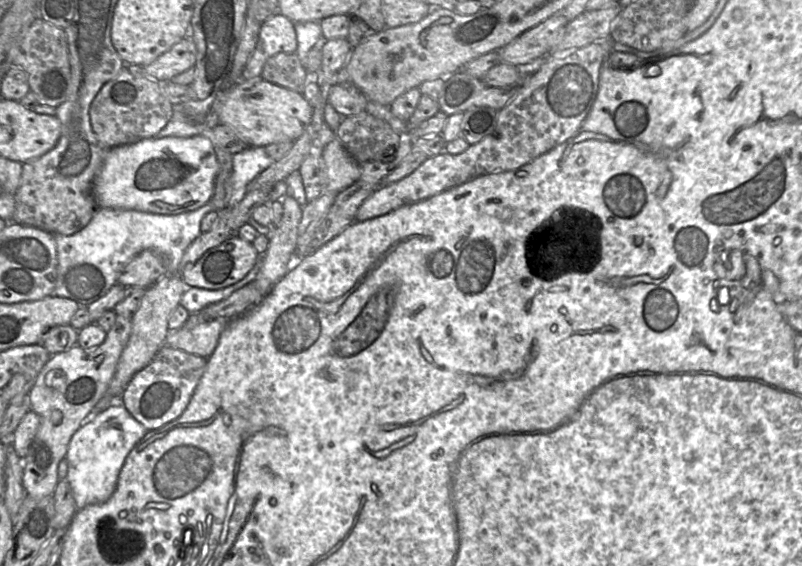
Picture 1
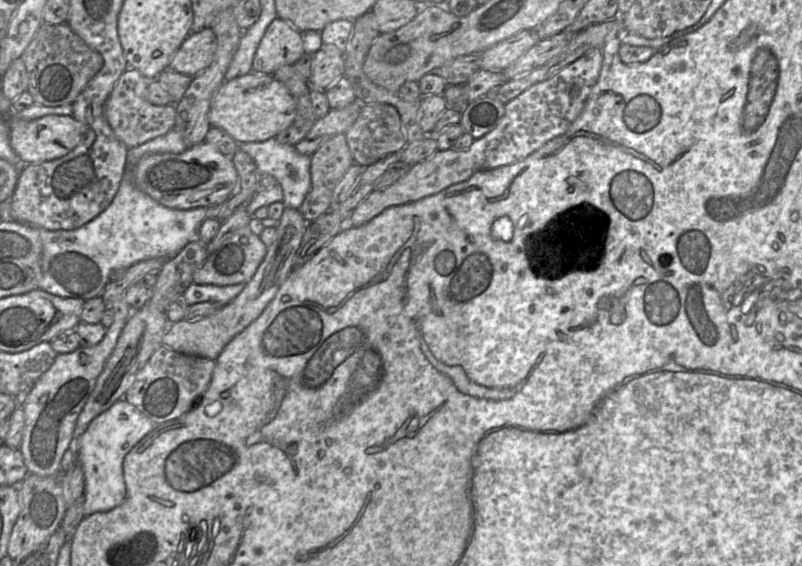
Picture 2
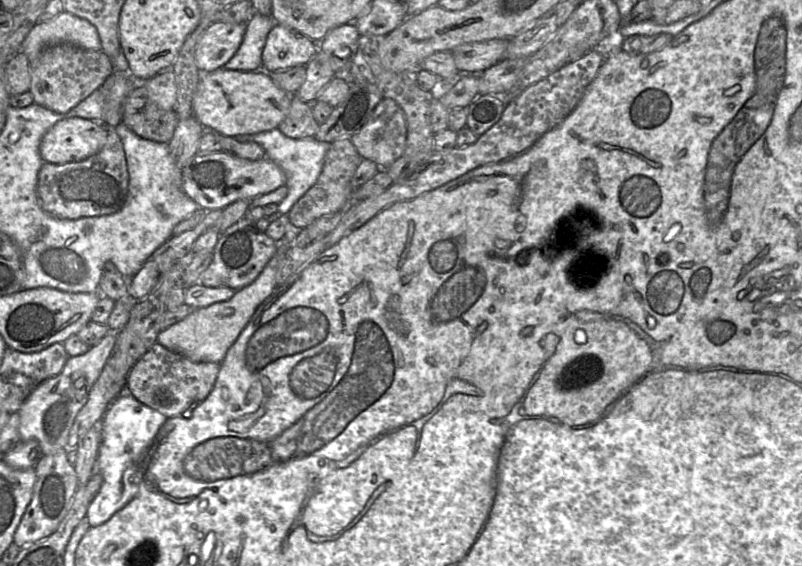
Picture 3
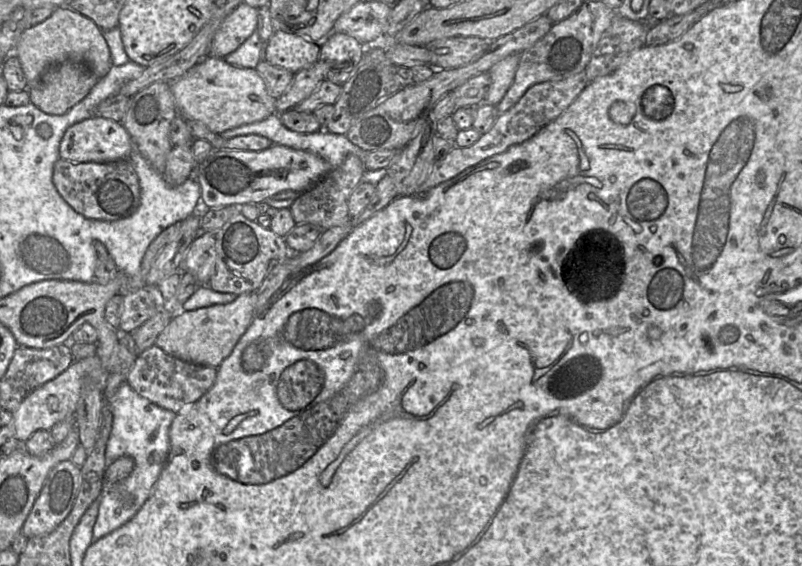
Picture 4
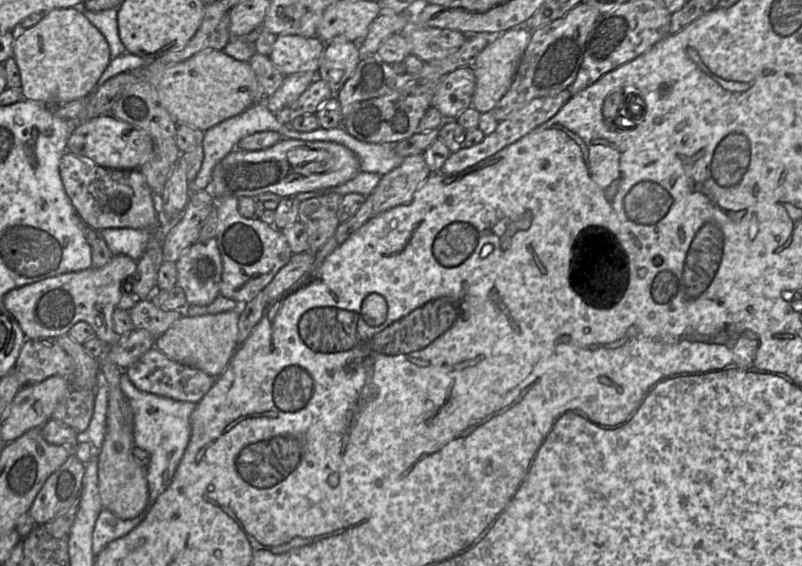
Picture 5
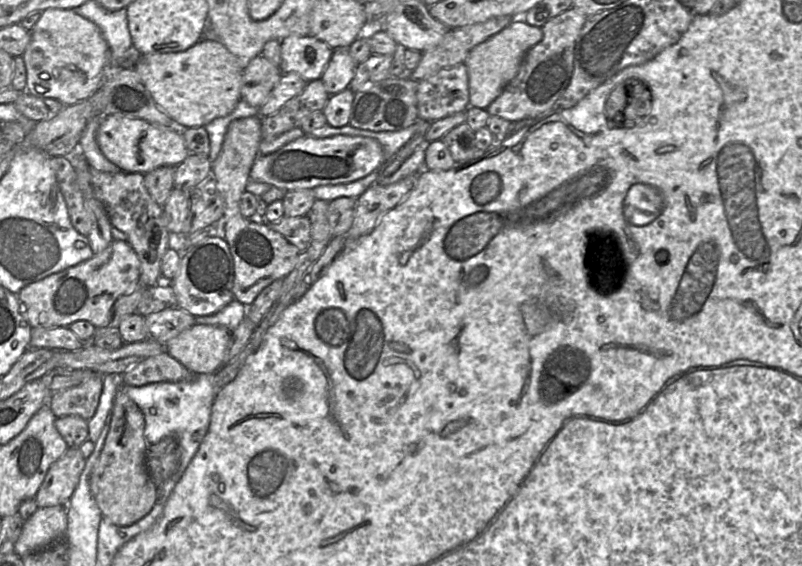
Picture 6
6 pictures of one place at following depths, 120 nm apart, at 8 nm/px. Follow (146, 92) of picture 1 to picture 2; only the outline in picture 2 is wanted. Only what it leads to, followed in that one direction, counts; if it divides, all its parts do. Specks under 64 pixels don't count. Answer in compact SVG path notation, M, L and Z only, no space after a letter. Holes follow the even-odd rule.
M127 68L105 103L105 116L116 136L129 149L166 134L174 128L176 105L154 105L146 99L149 80L135 68Z

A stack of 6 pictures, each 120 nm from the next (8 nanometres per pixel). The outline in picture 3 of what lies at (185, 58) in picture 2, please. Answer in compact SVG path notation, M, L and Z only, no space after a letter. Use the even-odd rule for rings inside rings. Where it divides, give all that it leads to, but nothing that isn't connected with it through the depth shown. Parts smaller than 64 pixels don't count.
M215 22L200 37L195 62L201 73L222 68L239 49L246 23Z

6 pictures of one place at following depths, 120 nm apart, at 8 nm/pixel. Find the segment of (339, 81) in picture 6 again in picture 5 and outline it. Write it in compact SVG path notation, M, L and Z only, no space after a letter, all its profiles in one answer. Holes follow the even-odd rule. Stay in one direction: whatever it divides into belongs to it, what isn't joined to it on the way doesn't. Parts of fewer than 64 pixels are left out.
M337 36L325 44L317 77L328 84L335 96L351 77L361 58L358 43Z

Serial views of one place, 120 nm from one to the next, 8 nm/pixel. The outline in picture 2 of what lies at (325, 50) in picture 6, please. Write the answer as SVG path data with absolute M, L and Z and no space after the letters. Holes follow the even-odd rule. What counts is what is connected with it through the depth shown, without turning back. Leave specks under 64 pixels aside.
M277 17L268 26L256 50L252 72L272 74L286 65L294 65L304 54L302 32L290 26L285 20Z

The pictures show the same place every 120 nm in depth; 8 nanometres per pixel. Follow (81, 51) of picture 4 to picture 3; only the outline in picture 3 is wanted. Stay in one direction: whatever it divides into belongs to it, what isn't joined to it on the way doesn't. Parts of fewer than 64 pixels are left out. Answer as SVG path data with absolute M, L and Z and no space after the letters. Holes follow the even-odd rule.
M62 11L50 20L37 22L22 42L21 51L31 61L45 47L57 43L102 50L101 40L94 25L83 18Z

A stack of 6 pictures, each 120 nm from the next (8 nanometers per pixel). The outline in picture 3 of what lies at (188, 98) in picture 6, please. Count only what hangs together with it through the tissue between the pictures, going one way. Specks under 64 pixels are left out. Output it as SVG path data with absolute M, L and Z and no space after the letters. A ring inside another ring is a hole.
M224 67L201 74L192 109L205 130L228 137L270 131L279 126L290 110L290 95L278 87L268 71L228 70Z

